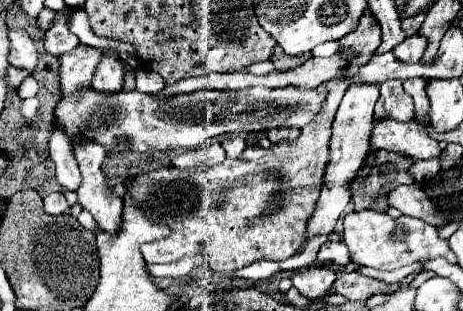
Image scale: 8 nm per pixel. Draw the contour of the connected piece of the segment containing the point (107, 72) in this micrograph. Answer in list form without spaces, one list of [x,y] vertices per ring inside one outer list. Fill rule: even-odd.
[[[102,56],[102,62],[98,64],[94,80],[92,80],[92,88],[102,94],[114,94],[122,90],[122,82],[124,82],[122,62]]]

